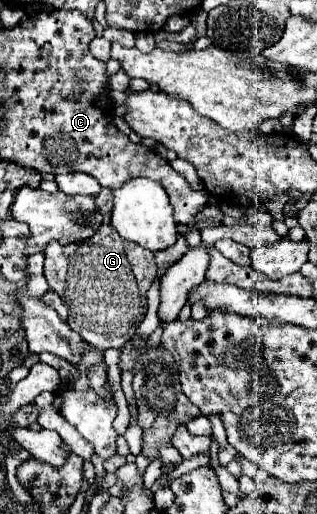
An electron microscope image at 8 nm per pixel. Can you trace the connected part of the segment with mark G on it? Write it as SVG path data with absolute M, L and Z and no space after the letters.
M102 226L96 236L86 240L86 254L76 252L76 244L48 244L44 252L44 274L48 286L66 304L70 328L76 330L88 344L100 350L122 348L146 316L146 292L156 278L154 254L120 238L112 226Z

